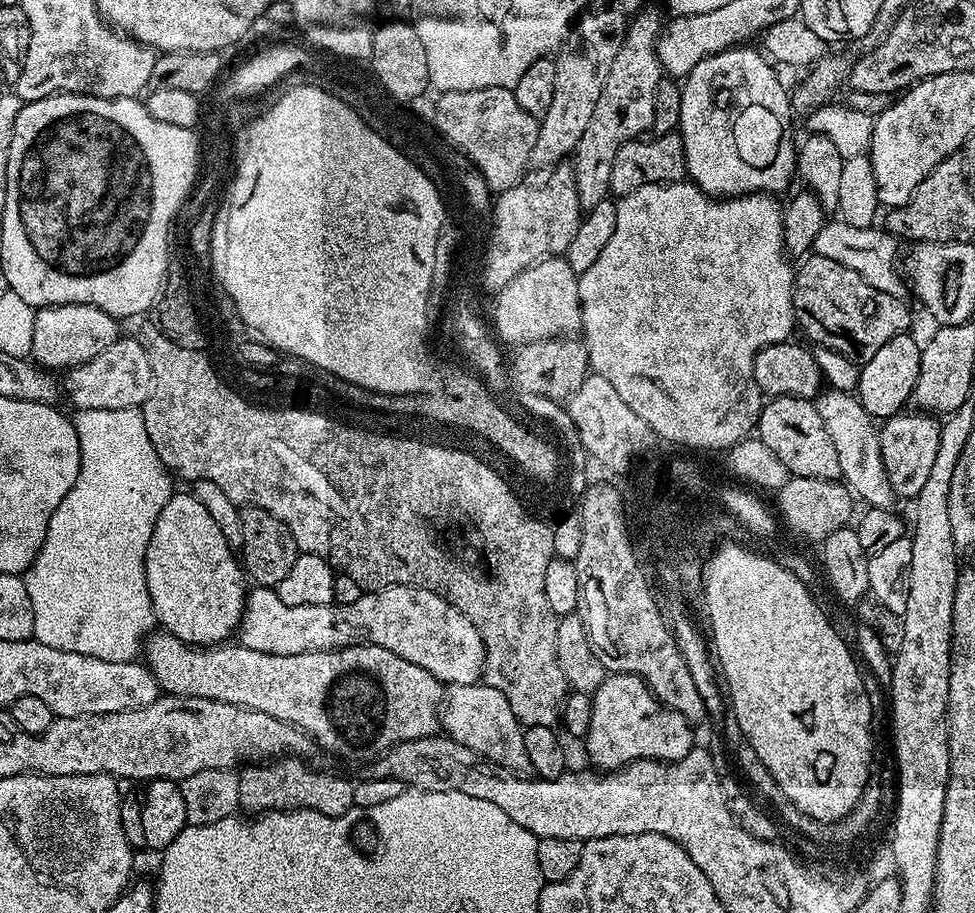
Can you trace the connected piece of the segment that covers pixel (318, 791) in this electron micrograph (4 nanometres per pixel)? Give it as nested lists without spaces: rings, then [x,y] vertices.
[[[295,756],[252,762],[245,768],[248,769],[239,773],[238,782],[238,794],[245,813],[297,812],[299,808],[309,808],[327,816],[345,816],[356,808],[356,784],[353,781],[348,781],[344,776],[335,776],[332,772],[319,772],[318,769],[311,768],[308,762]]]

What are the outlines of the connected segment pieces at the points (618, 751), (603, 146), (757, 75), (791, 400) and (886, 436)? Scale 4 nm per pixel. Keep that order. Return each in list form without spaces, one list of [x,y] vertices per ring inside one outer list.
[[[613,672],[605,675],[602,686],[591,693],[590,730],[582,744],[600,770],[624,768],[636,760],[671,762],[686,758],[694,746],[693,725],[682,714],[668,708],[648,689],[646,681],[634,674]]]
[[[637,11],[633,15],[637,16],[631,17],[624,32],[622,46],[618,54],[614,54],[614,66],[610,66],[610,74],[606,74],[606,86],[602,86],[602,94],[598,94],[594,115],[590,117],[590,123],[570,160],[578,190],[578,202],[584,210],[609,199],[610,170],[618,150],[622,150],[626,142],[643,137],[654,122],[654,94],[658,94],[658,82],[662,78],[656,39],[666,20],[656,12],[644,11]]]
[[[752,46],[728,48],[710,58],[702,58],[702,62],[698,62],[698,66],[683,77],[680,89],[682,118],[678,131],[684,143],[687,179],[709,196],[749,196],[752,192],[781,194],[787,190],[792,176],[794,180],[797,175],[798,144],[795,139],[792,141],[794,109],[790,92],[787,87],[784,89],[779,74],[774,70],[776,68],[759,54]]]
[[[797,396],[769,399],[760,410],[758,439],[766,442],[774,454],[778,454],[778,462],[782,462],[782,466],[786,466],[792,476],[841,479],[838,450],[834,450],[834,442],[830,442],[830,434],[826,431],[826,422],[822,422],[822,414],[818,414],[812,400],[803,400]]]
[[[916,410],[909,413],[909,416],[897,414],[887,417],[879,425],[878,431],[882,462],[893,493],[897,497],[915,498],[922,486],[926,486],[926,478],[930,478],[930,470],[934,467],[934,458],[938,458],[941,421],[932,414],[921,414]]]

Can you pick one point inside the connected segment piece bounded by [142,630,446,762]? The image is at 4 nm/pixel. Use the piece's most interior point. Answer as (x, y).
(358, 702)

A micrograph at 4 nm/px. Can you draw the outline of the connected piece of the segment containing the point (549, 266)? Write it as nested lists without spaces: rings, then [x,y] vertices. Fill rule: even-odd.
[[[563,258],[539,260],[518,274],[514,282],[501,288],[495,300],[494,332],[505,345],[519,346],[539,340],[568,338],[581,331],[578,273],[570,270],[568,261]]]

